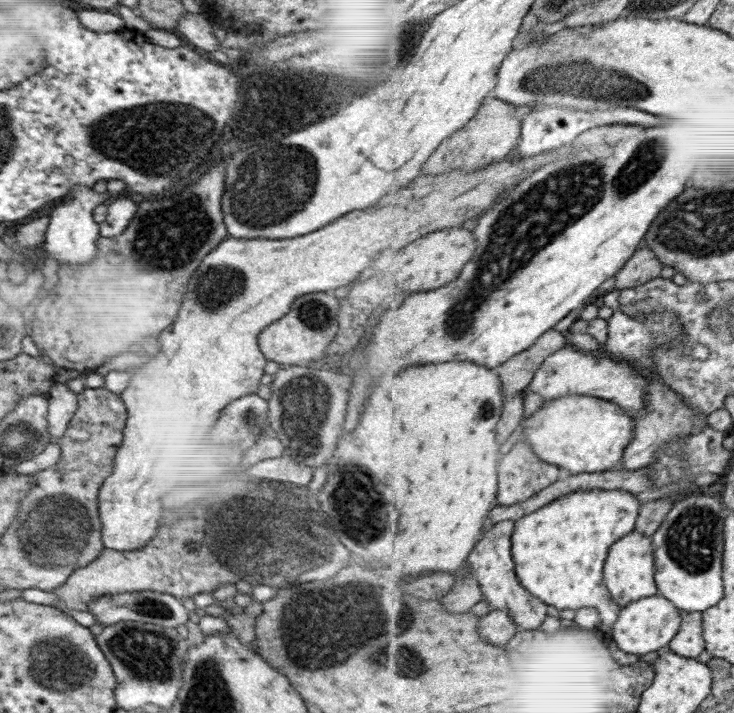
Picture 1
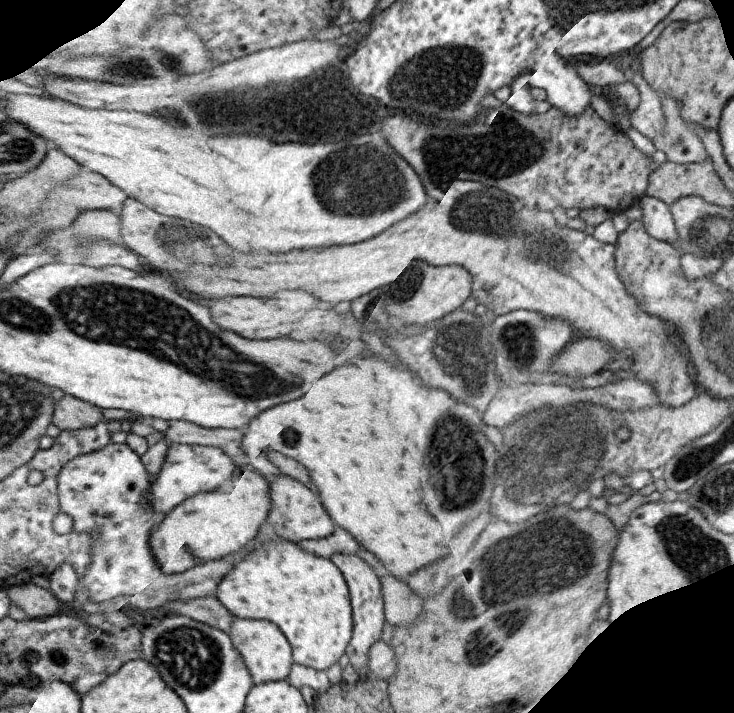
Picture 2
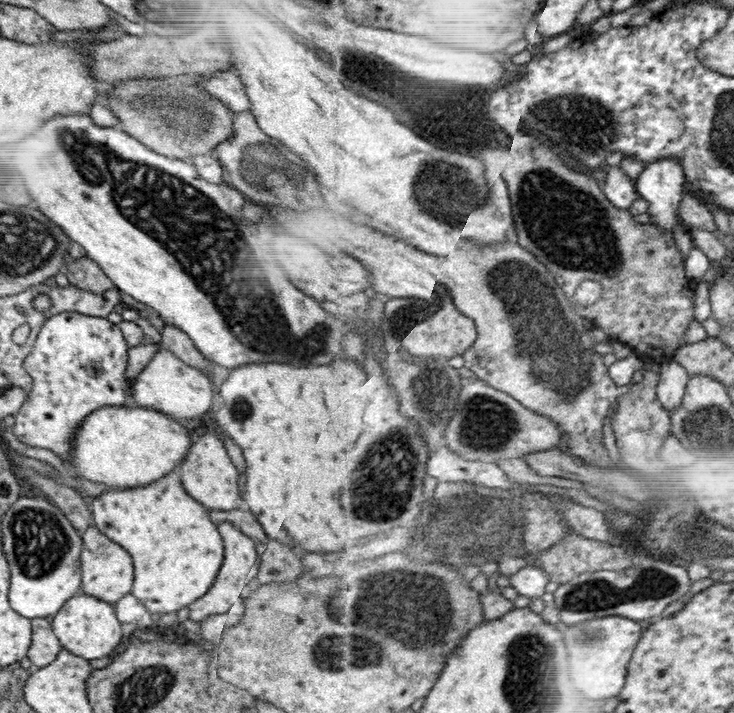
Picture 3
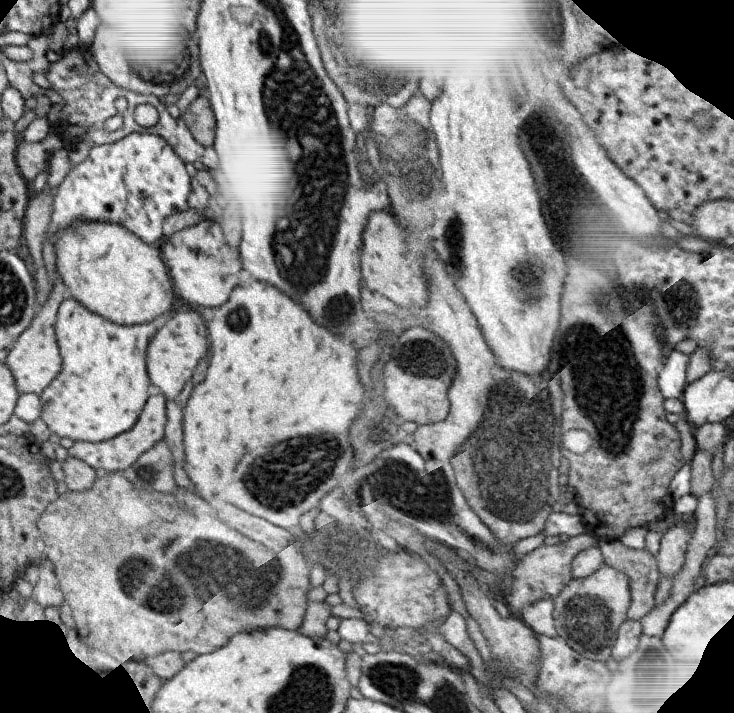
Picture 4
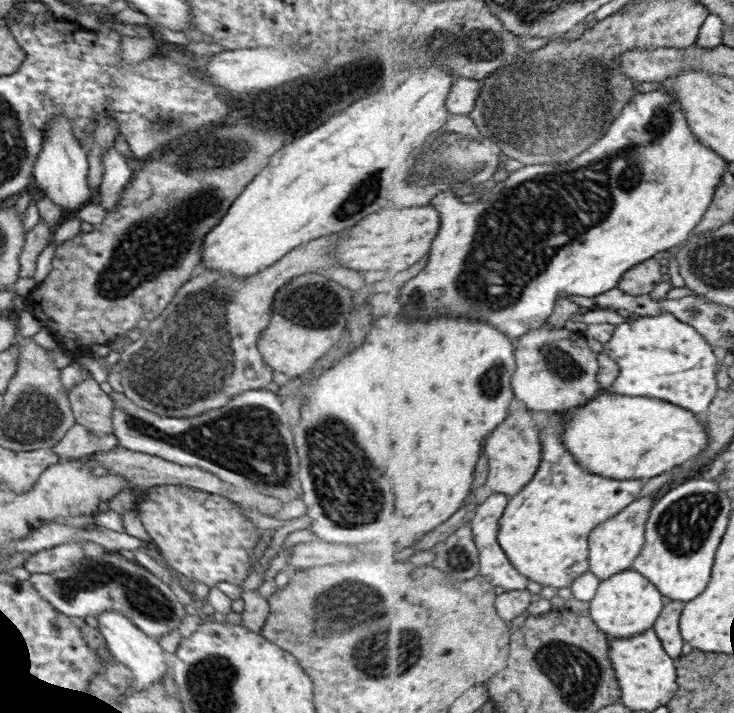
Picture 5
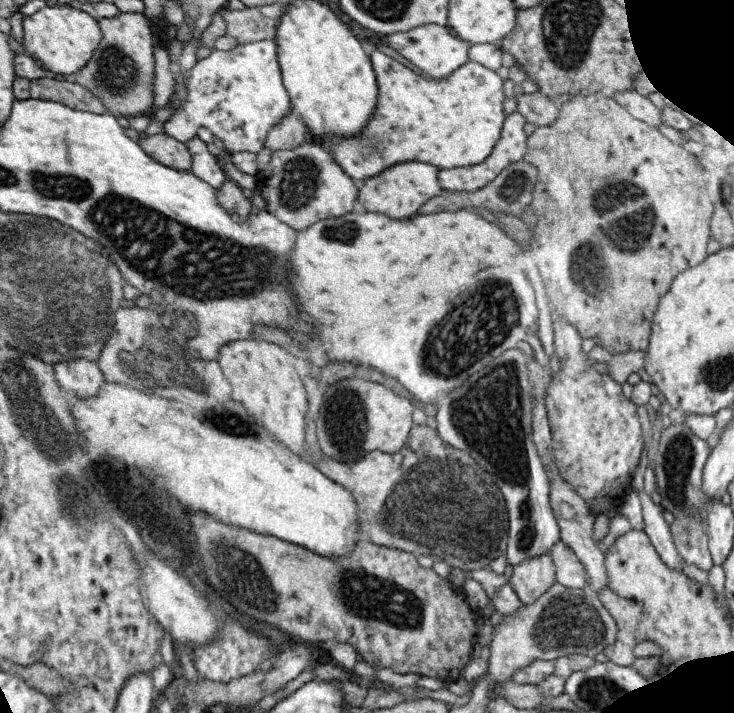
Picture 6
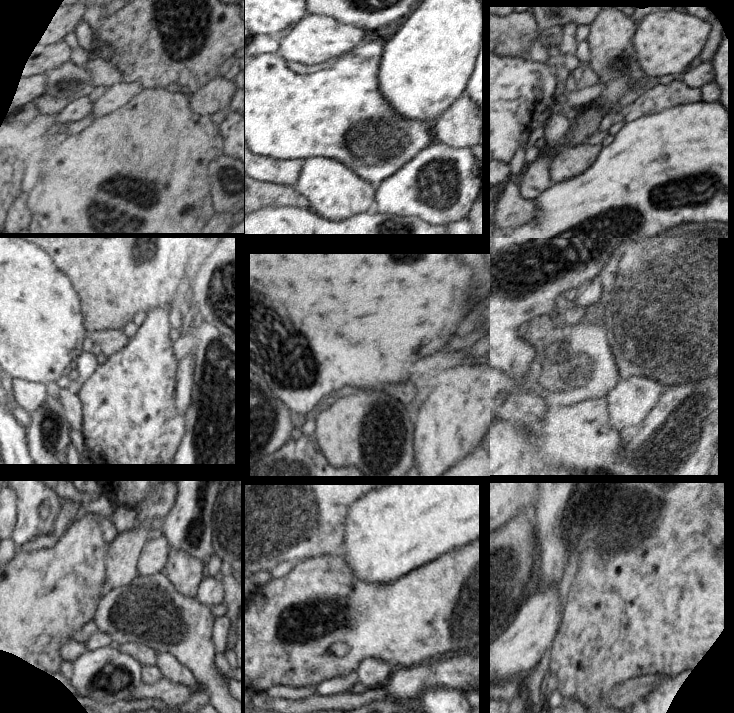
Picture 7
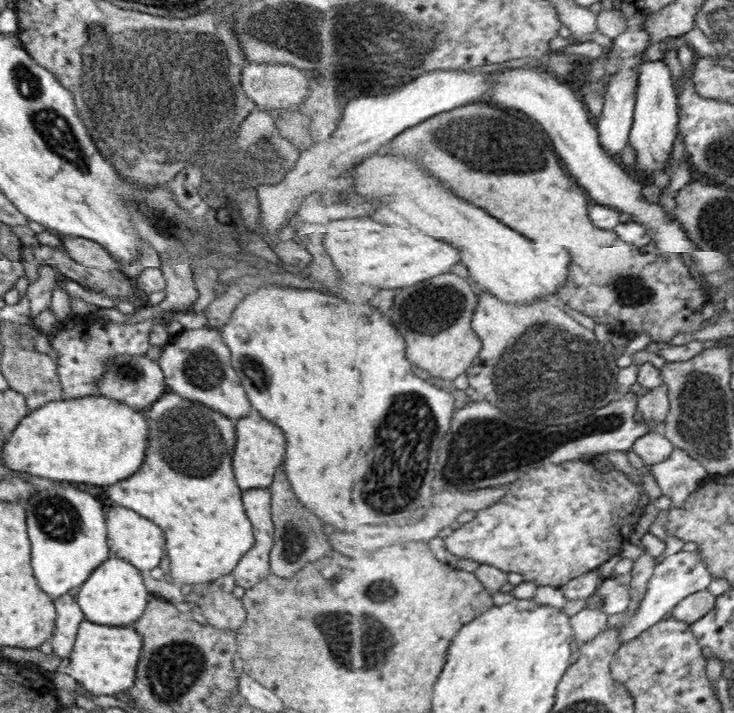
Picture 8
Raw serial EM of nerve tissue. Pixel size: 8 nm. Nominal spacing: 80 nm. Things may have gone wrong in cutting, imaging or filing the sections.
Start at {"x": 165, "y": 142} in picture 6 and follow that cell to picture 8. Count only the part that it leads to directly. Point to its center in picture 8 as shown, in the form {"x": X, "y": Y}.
{"x": 91, "y": 255}

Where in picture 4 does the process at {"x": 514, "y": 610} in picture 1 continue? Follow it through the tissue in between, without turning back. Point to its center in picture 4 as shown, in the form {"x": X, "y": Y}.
{"x": 122, "y": 453}

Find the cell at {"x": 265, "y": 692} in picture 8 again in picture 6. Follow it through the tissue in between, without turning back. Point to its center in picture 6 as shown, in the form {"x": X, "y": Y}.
{"x": 643, "y": 109}

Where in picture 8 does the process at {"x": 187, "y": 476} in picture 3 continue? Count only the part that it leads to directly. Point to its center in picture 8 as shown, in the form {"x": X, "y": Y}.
{"x": 261, "y": 447}

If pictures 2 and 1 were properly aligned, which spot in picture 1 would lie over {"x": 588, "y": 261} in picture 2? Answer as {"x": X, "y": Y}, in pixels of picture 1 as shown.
{"x": 148, "y": 397}

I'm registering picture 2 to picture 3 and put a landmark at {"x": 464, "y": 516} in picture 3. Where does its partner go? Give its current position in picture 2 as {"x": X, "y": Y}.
{"x": 543, "y": 452}

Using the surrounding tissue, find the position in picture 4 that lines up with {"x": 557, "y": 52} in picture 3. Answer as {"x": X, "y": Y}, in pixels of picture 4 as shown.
{"x": 686, "y": 248}

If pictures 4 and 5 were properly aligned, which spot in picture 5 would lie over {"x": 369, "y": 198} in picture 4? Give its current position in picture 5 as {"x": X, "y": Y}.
{"x": 457, "y": 207}

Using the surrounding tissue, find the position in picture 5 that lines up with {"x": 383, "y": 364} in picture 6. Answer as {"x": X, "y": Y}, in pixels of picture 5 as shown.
{"x": 346, "y": 363}

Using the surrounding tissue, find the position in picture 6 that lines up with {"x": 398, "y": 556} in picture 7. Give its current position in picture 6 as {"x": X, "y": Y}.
{"x": 318, "y": 538}

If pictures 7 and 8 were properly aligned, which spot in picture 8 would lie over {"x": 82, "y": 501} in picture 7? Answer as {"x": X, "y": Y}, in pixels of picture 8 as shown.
{"x": 647, "y": 543}

